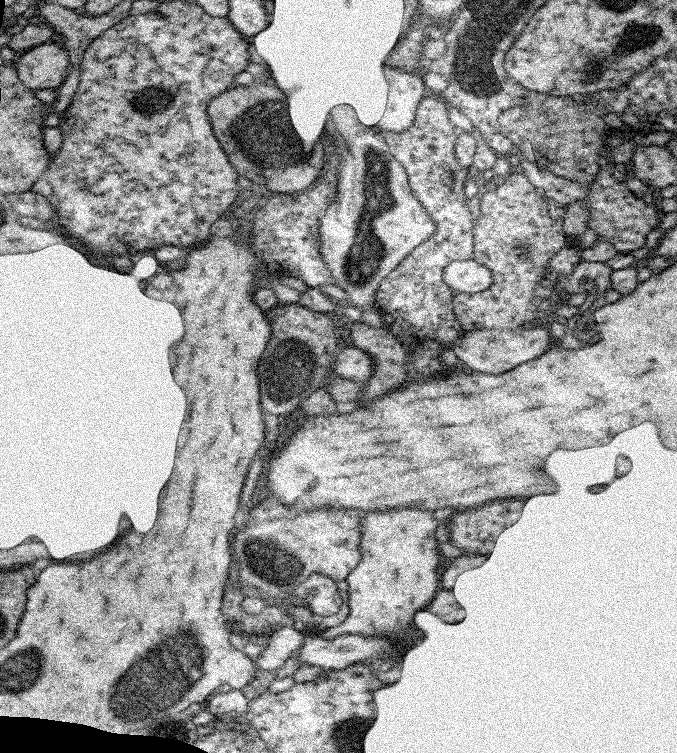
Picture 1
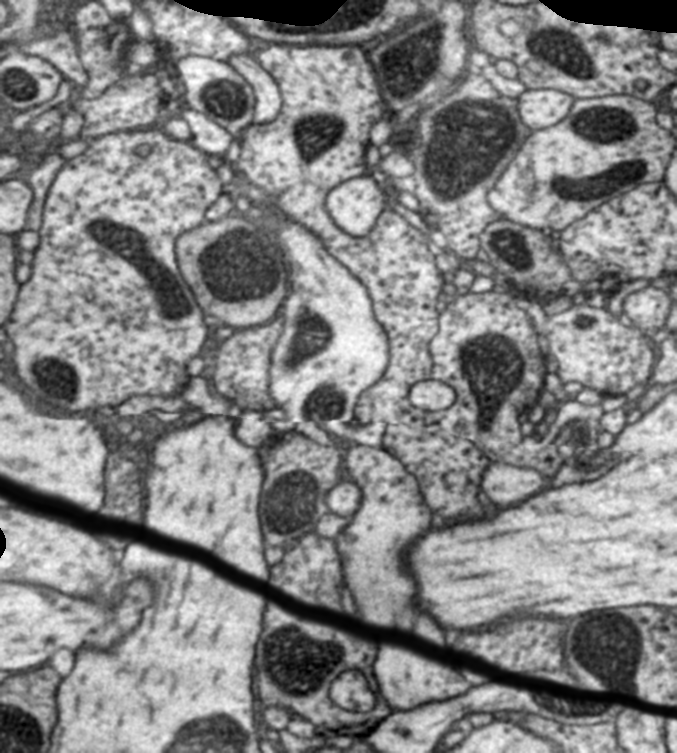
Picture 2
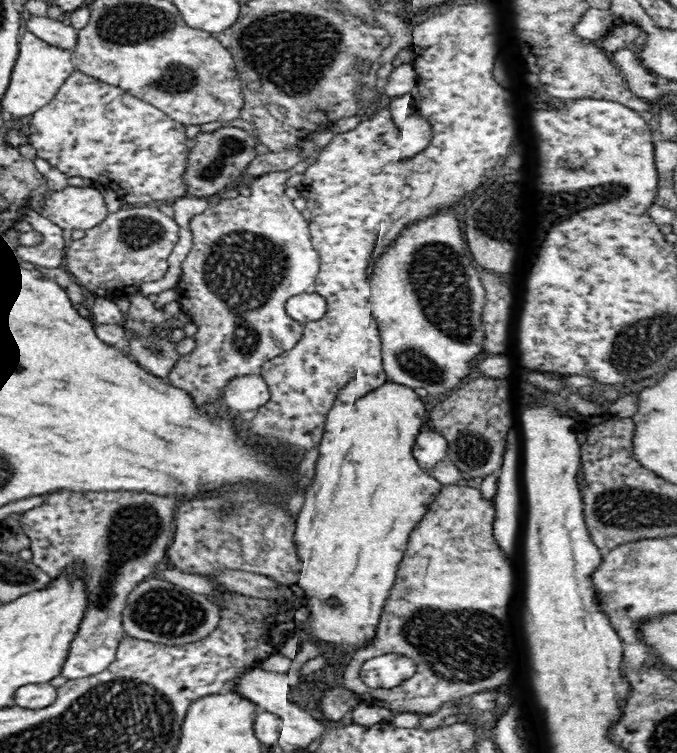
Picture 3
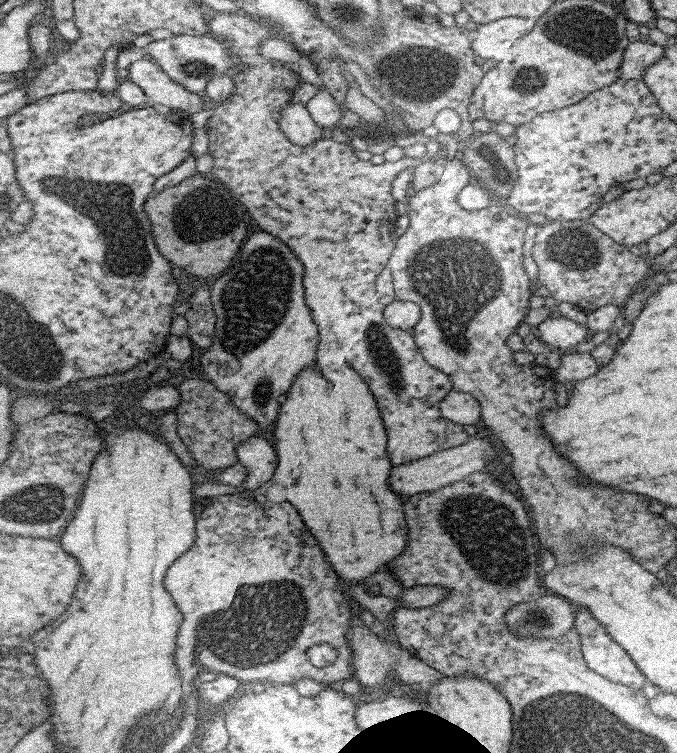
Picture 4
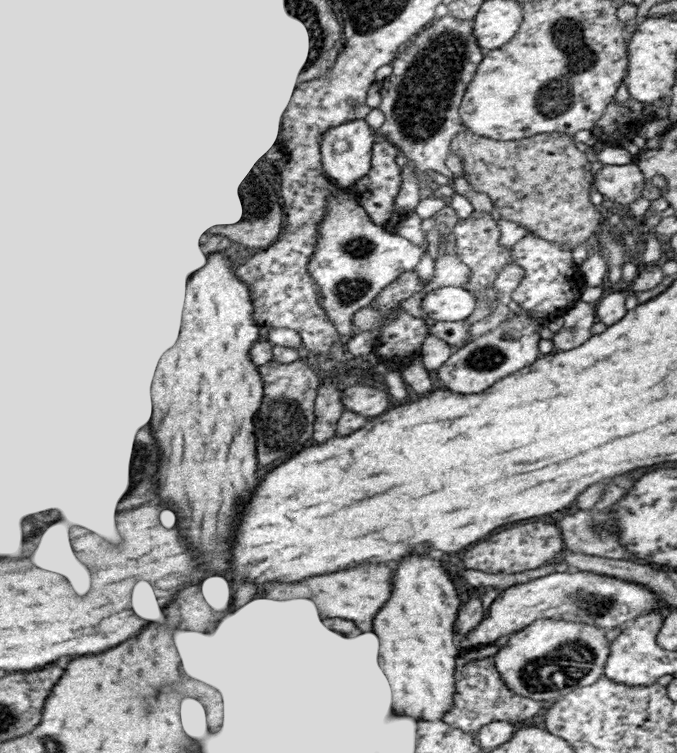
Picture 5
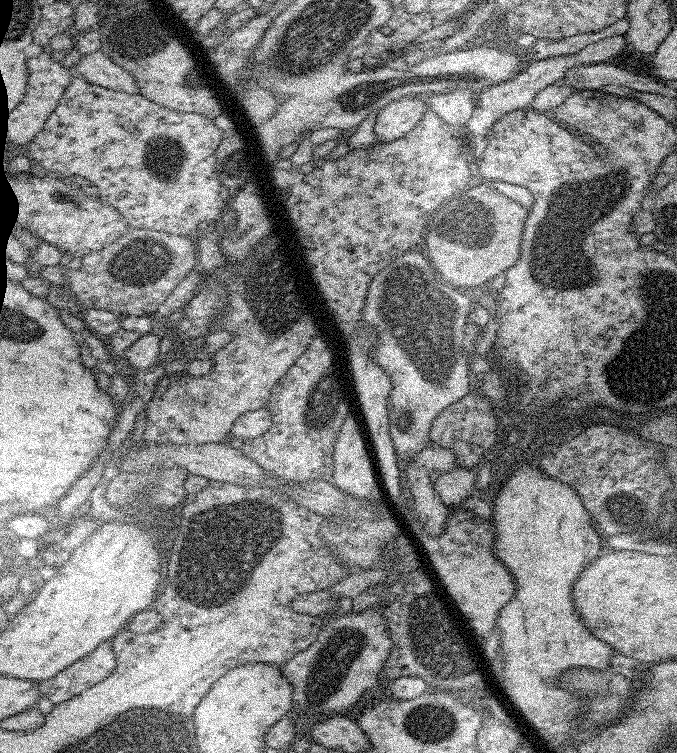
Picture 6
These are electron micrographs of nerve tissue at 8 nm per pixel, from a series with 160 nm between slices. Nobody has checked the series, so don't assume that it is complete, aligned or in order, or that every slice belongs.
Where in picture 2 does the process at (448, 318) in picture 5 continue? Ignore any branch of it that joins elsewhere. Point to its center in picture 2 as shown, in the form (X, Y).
(429, 396)

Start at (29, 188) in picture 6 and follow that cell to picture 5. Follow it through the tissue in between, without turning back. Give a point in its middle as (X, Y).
(619, 183)

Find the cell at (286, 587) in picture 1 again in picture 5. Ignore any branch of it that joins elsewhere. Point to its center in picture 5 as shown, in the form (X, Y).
(358, 595)

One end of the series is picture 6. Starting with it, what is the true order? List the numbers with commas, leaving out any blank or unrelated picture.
6, 4, 3, 2, 1, 5

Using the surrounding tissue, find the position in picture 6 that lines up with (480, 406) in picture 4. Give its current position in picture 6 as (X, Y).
(230, 416)

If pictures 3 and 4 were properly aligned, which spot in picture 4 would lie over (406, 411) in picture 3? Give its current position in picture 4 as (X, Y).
(296, 414)

